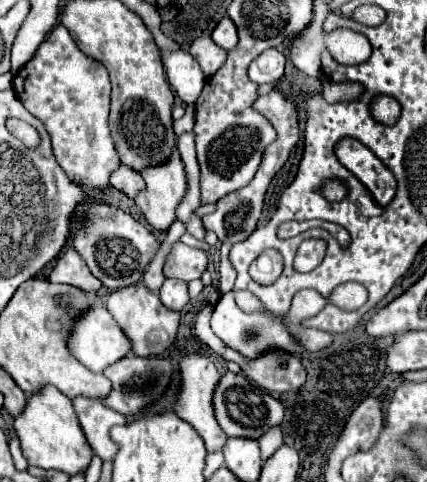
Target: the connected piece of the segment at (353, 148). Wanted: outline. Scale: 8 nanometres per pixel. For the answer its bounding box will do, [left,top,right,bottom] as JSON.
[336,138,396,206]

